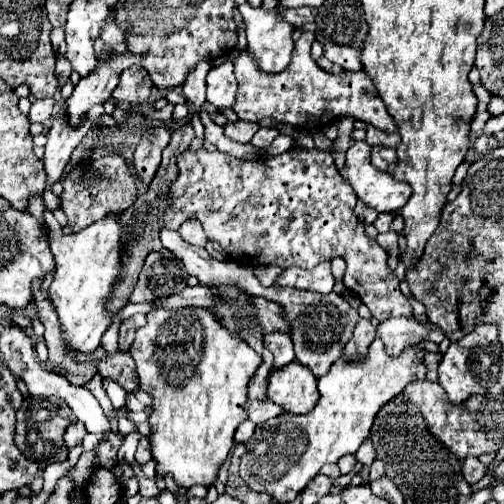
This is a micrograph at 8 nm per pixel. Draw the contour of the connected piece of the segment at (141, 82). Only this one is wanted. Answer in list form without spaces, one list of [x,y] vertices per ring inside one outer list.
[[[132,65],[130,69],[120,73],[120,83],[112,91],[112,101],[116,103],[118,109],[128,113],[132,111],[130,107],[142,105],[148,101],[152,87],[154,85],[148,81],[148,73],[142,67]]]

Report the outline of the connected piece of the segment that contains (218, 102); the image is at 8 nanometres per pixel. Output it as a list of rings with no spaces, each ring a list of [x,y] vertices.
[[[232,61],[212,67],[206,77],[206,83],[208,83],[208,103],[212,103],[214,107],[232,107],[238,89]]]

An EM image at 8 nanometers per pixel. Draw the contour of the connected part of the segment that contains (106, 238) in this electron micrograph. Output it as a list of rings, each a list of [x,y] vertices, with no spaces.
[[[48,211],[46,225],[52,229],[50,235],[50,249],[56,261],[56,273],[54,281],[48,287],[48,295],[52,305],[56,307],[60,325],[62,325],[62,339],[66,343],[68,357],[74,359],[76,353],[90,355],[98,345],[102,335],[112,323],[112,317],[108,315],[106,303],[114,289],[116,277],[120,275],[120,237],[122,237],[122,225],[120,219],[106,217],[80,233],[74,235],[62,235],[62,229],[54,215]]]

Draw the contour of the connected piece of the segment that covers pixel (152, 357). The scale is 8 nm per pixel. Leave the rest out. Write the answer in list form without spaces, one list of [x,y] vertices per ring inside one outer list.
[[[184,307],[176,311],[156,309],[146,315],[146,325],[136,329],[130,353],[136,363],[140,389],[152,397],[150,423],[150,451],[156,461],[156,473],[160,477],[172,475],[182,489],[194,485],[212,487],[218,477],[218,469],[228,459],[234,447],[234,431],[246,419],[244,403],[248,399],[248,381],[260,365],[260,355],[244,341],[234,337],[228,329],[220,327],[212,311],[202,307]]]

